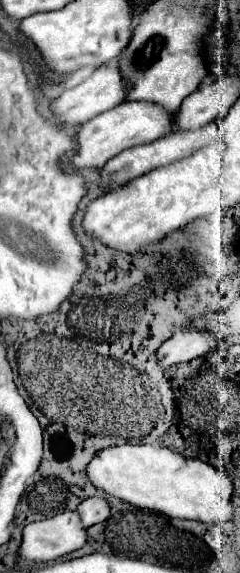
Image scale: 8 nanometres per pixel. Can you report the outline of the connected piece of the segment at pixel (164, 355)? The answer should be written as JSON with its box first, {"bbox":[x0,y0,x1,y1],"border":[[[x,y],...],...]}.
{"bbox":[157,330,219,368],"border":[[[195,330],[177,332],[159,346],[157,364],[163,368],[169,368],[179,362],[189,362],[197,356],[203,356],[217,344],[219,344],[219,338],[215,334],[205,334],[205,332],[195,332]]]}

